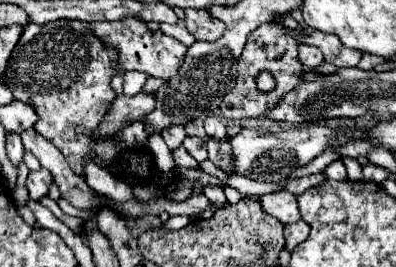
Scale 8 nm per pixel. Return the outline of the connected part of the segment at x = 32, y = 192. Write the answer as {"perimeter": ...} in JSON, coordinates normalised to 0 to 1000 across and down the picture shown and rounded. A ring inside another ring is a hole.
{"perimeter":[[[116,633],[76,640],[66,700],[71,700],[71,730],[81,753],[101,753],[106,738],[116,738],[126,715],[126,693],[131,693],[131,655]]]}

